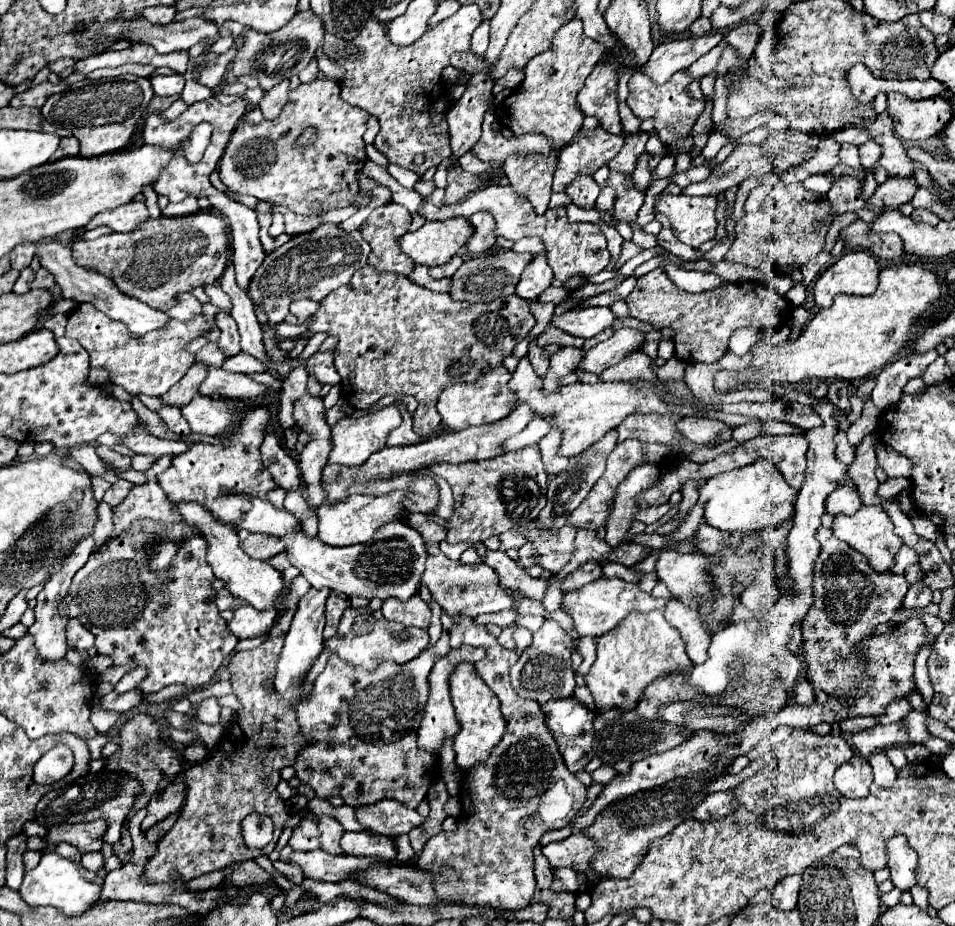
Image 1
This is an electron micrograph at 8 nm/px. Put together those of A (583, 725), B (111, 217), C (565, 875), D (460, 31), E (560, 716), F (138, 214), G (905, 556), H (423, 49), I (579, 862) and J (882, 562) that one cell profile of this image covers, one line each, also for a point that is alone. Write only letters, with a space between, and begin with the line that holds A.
A E
B F
C
D H
G
I
J

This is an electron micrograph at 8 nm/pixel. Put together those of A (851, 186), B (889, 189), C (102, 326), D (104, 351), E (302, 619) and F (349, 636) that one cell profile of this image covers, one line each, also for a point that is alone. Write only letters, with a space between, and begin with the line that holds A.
A
B
C D
E
F

